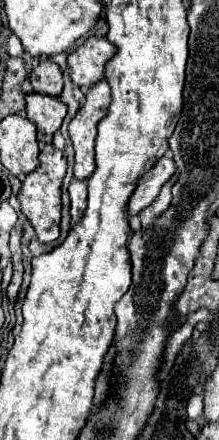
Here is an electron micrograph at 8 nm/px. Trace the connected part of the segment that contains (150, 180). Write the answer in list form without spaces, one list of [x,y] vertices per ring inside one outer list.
[[[163,155],[157,165],[153,169],[149,169],[141,179],[139,185],[135,187],[129,203],[127,203],[127,215],[133,217],[137,215],[141,209],[145,209],[147,205],[151,205],[155,201],[155,197],[159,195],[161,185],[175,173],[175,163],[169,155]]]

